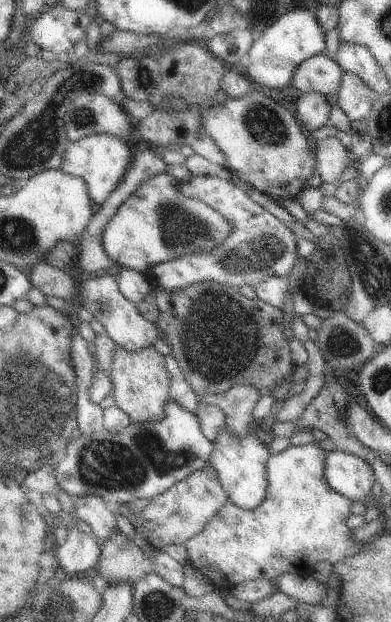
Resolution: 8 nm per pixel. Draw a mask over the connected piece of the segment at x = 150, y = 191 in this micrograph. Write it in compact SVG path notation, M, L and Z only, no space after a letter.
M160 173L131 192L102 233L102 247L109 259L121 268L146 273L148 269L164 261L180 259L182 255L212 251L228 239L234 225L222 219L220 213L212 211L206 203L182 195L179 181L177 176Z

